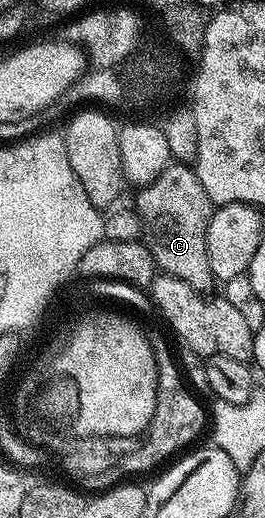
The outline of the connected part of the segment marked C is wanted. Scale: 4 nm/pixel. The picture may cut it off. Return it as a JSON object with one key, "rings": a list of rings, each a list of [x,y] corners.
{"rings":[[[177,162],[171,163],[152,181],[141,189],[136,211],[142,217],[141,239],[154,258],[154,263],[165,275],[186,282],[199,294],[210,294],[216,287],[212,266],[208,266],[208,222],[212,205],[200,178],[193,167]]]}

